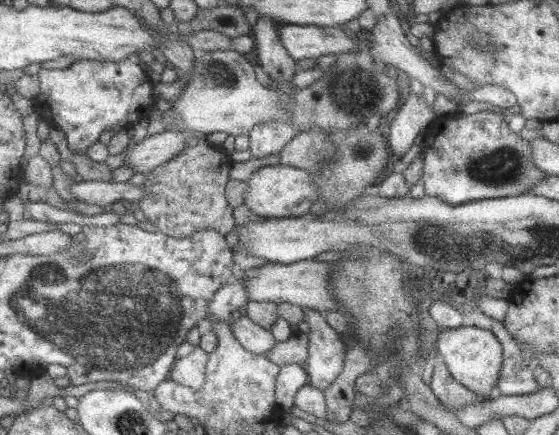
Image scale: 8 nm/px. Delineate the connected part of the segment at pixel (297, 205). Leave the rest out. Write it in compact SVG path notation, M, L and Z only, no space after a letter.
M280 163L256 169L247 180L247 189L243 196L243 204L250 212L266 218L302 216L309 211L310 205L316 200L317 184L311 181L309 172Z

